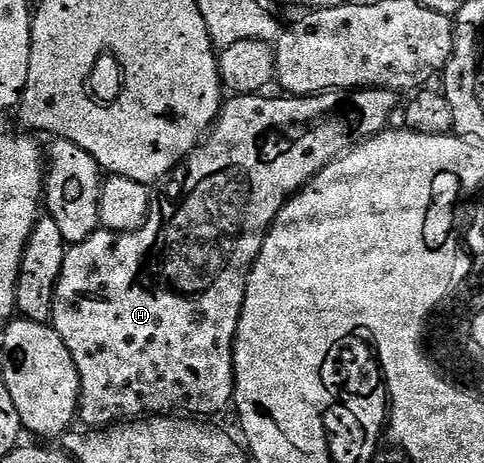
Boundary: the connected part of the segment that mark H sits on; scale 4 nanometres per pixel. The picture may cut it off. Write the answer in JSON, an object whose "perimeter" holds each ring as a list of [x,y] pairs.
{"perimeter":[[[329,89],[326,93],[317,93],[309,97],[296,97],[294,95],[278,95],[279,97],[267,97],[268,95],[235,95],[230,99],[224,100],[222,109],[219,110],[218,117],[215,118],[215,124],[211,126],[206,137],[200,141],[198,147],[184,160],[180,161],[174,169],[171,170],[166,178],[165,186],[167,190],[164,193],[154,194],[153,200],[150,202],[147,218],[145,223],[135,233],[108,233],[100,231],[89,235],[89,239],[85,239],[81,243],[70,246],[65,255],[65,263],[61,267],[61,279],[57,279],[57,291],[53,295],[53,315],[49,322],[52,329],[57,331],[57,335],[61,335],[61,339],[65,343],[65,347],[69,347],[69,355],[73,355],[73,363],[77,363],[77,375],[79,376],[79,412],[77,414],[80,422],[84,421],[84,426],[101,429],[116,423],[130,421],[132,419],[142,419],[148,415],[198,415],[200,418],[207,419],[210,413],[219,413],[223,408],[232,404],[235,396],[235,332],[239,326],[239,316],[243,310],[243,300],[245,299],[245,291],[247,290],[247,280],[251,274],[251,268],[255,265],[257,255],[261,251],[261,247],[267,238],[267,232],[270,231],[275,216],[283,209],[285,202],[291,200],[311,178],[318,175],[327,165],[332,165],[336,159],[345,153],[351,152],[353,142],[359,143],[369,137],[376,137],[377,134],[384,132],[388,128],[387,120],[391,117],[391,112],[395,108],[398,110],[400,94],[394,89]]]}

